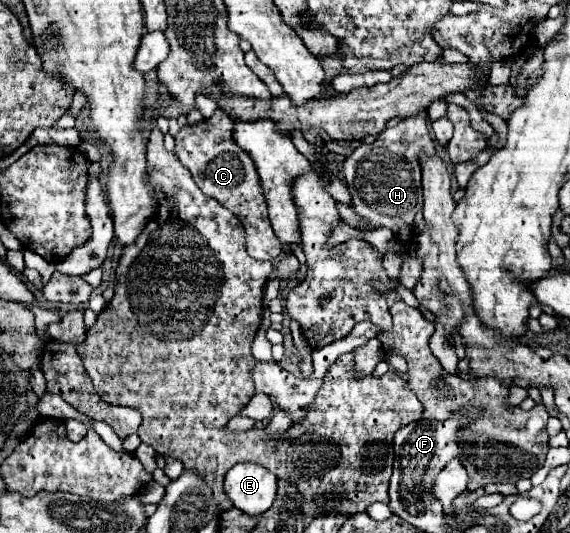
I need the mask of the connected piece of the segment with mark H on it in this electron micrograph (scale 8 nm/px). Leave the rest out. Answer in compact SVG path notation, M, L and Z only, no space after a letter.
M426 109L398 121L394 129L384 129L372 145L360 145L344 161L344 179L352 193L354 211L374 227L388 227L400 241L412 239L414 215L422 209L422 187L420 187L420 153L434 153L430 139Z

